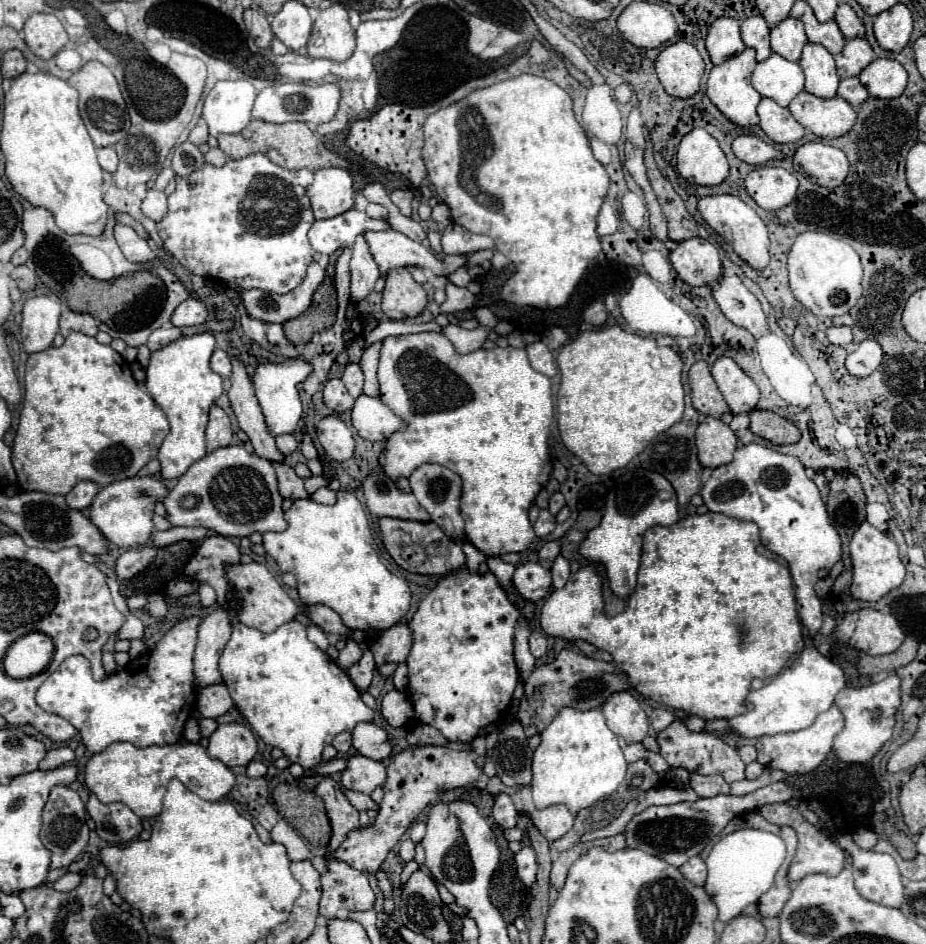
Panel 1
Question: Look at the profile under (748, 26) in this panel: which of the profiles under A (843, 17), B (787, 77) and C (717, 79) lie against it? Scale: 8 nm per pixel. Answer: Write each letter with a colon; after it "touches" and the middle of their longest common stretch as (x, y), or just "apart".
A: apart
B: touches (765, 59)
C: touches (755, 51)

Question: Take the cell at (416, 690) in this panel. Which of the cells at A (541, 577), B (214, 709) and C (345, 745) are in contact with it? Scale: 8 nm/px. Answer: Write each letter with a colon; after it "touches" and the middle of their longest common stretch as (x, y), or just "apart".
A: touches (531, 600)
B: apart
C: apart

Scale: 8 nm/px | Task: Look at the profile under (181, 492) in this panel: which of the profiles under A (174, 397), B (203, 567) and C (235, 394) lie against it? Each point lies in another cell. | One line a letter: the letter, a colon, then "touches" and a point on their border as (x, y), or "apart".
A: touches (191, 465)
B: touches (220, 534)
C: touches (262, 458)

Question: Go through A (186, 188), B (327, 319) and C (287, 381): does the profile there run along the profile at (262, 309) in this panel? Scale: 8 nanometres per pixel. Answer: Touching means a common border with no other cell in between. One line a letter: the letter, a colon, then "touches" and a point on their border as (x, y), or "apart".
A: touches (279, 293)
B: touches (311, 300)
C: apart

